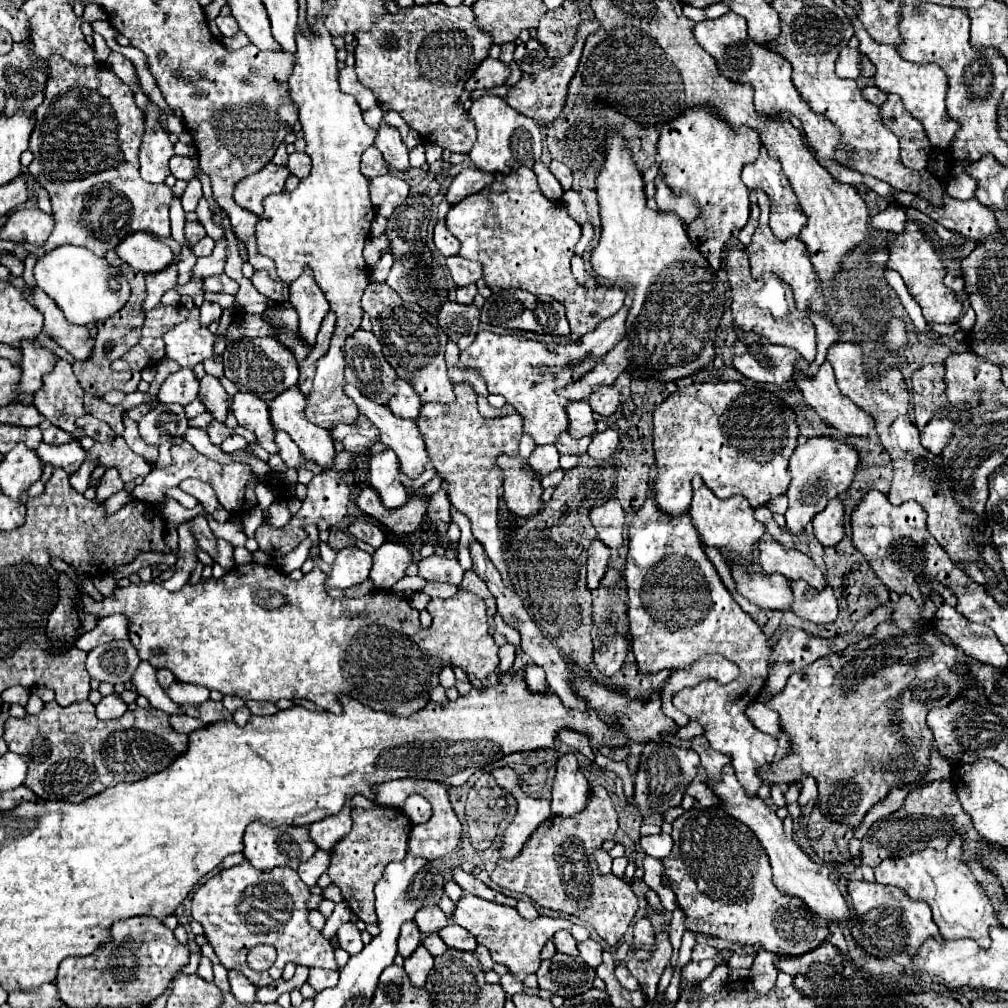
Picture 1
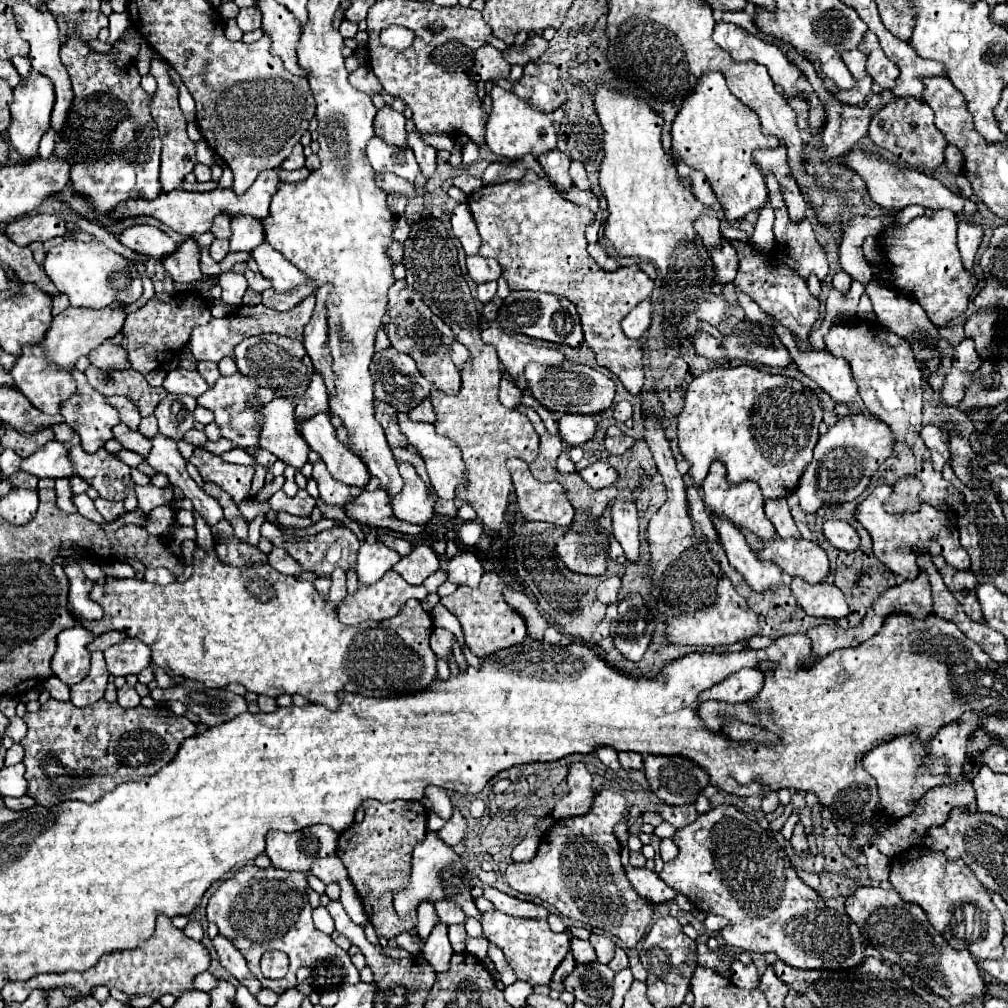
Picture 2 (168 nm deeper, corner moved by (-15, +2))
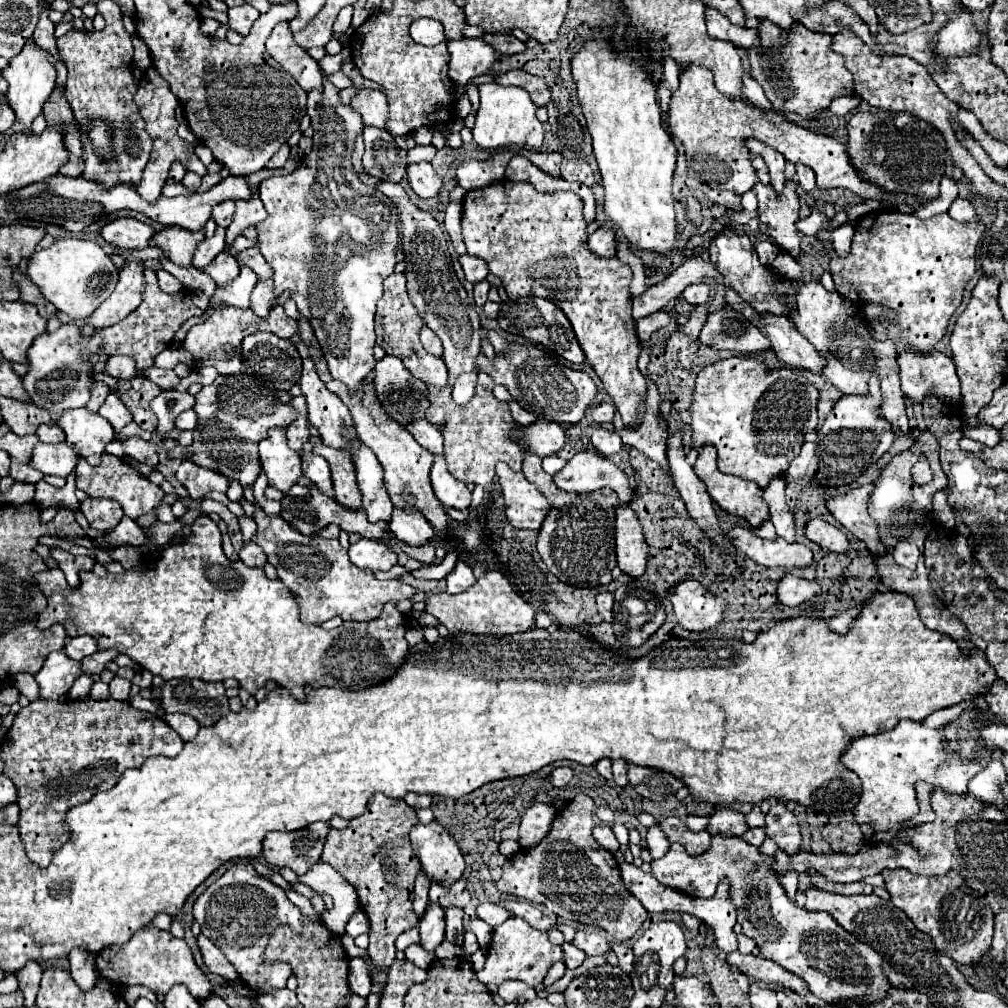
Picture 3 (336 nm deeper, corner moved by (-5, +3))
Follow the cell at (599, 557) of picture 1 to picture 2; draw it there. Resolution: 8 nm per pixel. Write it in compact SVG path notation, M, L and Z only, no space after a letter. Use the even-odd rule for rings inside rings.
M610 577L608 581L602 581L596 589L596 595L598 599L604 603L604 605L612 605L618 601L618 591L620 591L620 579L618 577Z

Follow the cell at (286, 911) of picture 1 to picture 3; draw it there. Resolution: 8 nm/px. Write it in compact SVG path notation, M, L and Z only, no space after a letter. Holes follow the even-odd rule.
M232 864L210 888L198 896L194 902L194 918L200 922L202 934L226 954L252 992L264 994L286 986L286 980L292 974L290 964L264 964L262 954L276 928L290 926L294 932L302 932L304 916L302 910L288 900L286 892L270 878L260 876L250 864Z

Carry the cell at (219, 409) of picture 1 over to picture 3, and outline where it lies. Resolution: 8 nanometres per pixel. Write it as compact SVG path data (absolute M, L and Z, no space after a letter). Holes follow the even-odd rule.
M246 374L218 376L210 386L204 386L196 394L192 410L198 414L198 428L194 430L192 446L198 454L210 454L210 460L206 460L206 456L190 458L198 466L212 468L230 480L240 480L242 486L252 486L260 474L258 442L262 436L266 438L266 430L272 426L286 428L296 418L296 412L276 398L276 386L272 382L266 384L256 376Z

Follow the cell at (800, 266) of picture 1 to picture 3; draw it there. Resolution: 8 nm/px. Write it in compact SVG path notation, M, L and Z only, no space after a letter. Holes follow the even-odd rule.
M752 156L752 166L756 168L758 172L758 184L754 186L754 192L756 192L756 198L758 198L758 220L760 220L760 232L766 234L766 236L772 236L774 242L784 250L788 252L792 258L800 258L800 236L798 236L798 230L796 230L796 220L798 220L798 212L800 212L800 204L798 204L798 196L796 196L796 190L794 190L794 184L792 182L786 182L786 188L782 194L776 194L770 186L770 180L768 180L768 168L764 164L764 160L760 156Z

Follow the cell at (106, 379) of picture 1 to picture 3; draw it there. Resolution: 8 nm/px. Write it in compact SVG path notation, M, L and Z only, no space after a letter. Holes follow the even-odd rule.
M132 378L128 380L120 380L118 382L118 390L116 394L122 398L122 402L126 404L126 408L132 412L134 422L144 428L154 432L156 430L156 416L150 412L150 400L154 396L158 396L162 390L156 384L150 384L150 380L144 378ZM146 386L146 390L144 390Z

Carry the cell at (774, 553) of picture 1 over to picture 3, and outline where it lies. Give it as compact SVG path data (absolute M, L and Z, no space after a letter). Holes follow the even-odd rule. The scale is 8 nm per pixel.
M736 526L728 532L736 550L766 568L806 568L812 564L812 550L804 544L790 544L784 538L764 540L750 530Z

